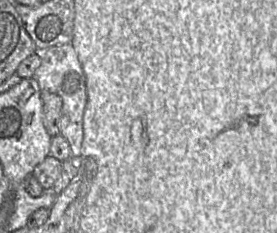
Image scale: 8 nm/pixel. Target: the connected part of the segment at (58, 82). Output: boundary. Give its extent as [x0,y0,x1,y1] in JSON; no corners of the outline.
[32,43,87,157]

